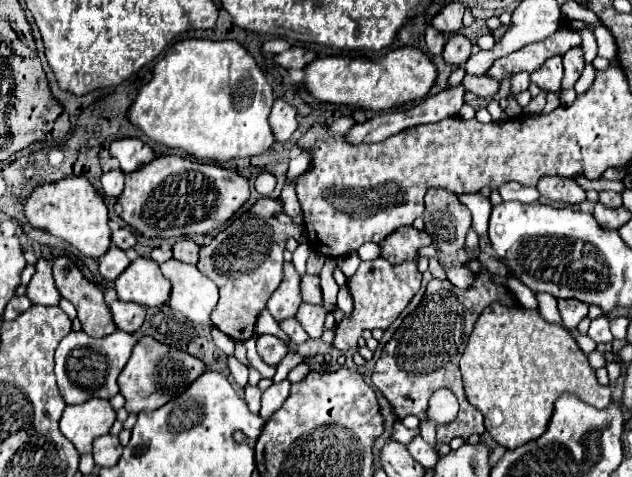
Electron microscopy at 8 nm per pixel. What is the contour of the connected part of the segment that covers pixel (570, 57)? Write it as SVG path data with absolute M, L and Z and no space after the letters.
M571 48L569 52L565 52L563 66L565 66L565 74L563 74L561 90L569 90L569 88L573 88L573 84L577 82L577 78L581 76L581 70L585 66L583 48Z

